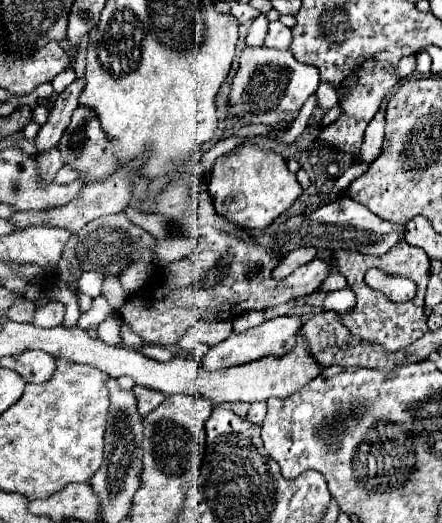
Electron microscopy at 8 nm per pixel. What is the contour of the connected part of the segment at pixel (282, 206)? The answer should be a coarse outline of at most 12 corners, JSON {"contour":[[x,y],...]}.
{"contour":[[281,154],[215,160],[217,214],[259,234],[303,194]]}

